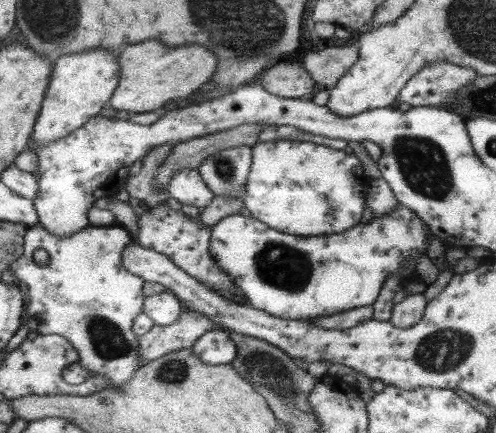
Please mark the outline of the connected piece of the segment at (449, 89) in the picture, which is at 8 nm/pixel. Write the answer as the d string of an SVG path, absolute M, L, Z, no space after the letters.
M444 60L427 64L418 74L415 74L399 92L398 102L402 101L411 107L435 106L448 109L459 88L468 86L478 76L472 68L458 66Z

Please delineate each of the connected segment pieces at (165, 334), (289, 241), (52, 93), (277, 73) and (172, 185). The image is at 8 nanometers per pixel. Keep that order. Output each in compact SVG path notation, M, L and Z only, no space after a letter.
M183 304L183 308L182 316L177 321L166 326L154 325L139 337L139 368L175 350L192 348L196 340L210 330L222 329L232 334L232 331L222 328L218 323L192 312L186 304Z
M398 203L397 207L391 212L391 215L382 215L381 217L371 217L368 223L360 222L358 225L349 228L341 233L333 235L318 235L318 236L295 236L290 233L280 232L275 228L270 228L267 224L264 224L261 220L256 220L254 217L246 217L240 214L231 214L225 216L222 220L219 220L211 228L210 240L210 253L214 257L214 261L218 263L218 267L234 281L241 294L247 298L248 303L257 310L266 312L271 316L280 319L292 319L292 320L314 320L318 317L332 316L334 314L342 313L343 311L351 310L352 308L359 308L364 306L374 306L375 301L378 298L379 292L381 291L386 277L390 275L396 275L400 277L400 264L404 259L412 259L416 262L418 257L422 256L422 253L426 251L426 243L428 243L429 236L427 235L428 226L424 224L423 220L414 212L411 211L405 204Z
M106 50L70 53L53 62L49 87L46 89L31 140L35 144L50 144L78 130L87 120L99 114L119 83L120 67L116 54Z
M274 61L264 70L260 85L274 96L299 99L313 92L315 82L300 63Z
M181 168L170 179L167 186L168 195L176 198L183 205L206 208L215 197L215 193L206 186L199 170L196 168Z

